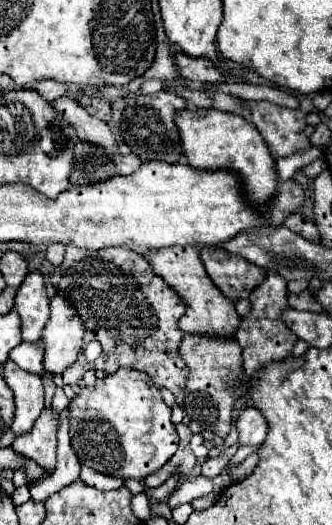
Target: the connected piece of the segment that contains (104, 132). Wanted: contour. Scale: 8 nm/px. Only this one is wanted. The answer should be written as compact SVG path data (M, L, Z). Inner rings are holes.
M58 97L50 105L54 107L56 113L60 113L76 129L76 135L82 141L98 143L110 155L116 153L116 141L114 141L114 135L112 135L110 127L108 127L108 123L100 121L98 117L92 117L82 105L78 105L70 97Z

